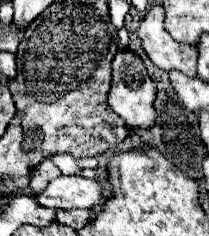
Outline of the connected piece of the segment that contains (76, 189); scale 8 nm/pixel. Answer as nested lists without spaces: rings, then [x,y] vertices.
[[[60,176],[52,180],[44,192],[34,194],[34,200],[44,208],[58,210],[94,208],[96,204],[102,204],[102,190],[94,178]]]

